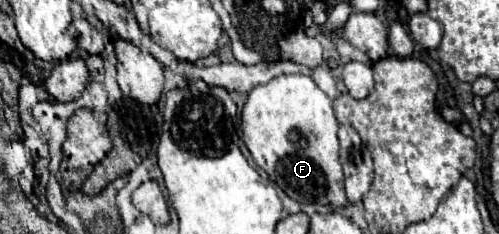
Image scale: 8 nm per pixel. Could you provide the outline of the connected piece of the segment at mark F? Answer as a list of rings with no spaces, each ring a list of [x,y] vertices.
[[[282,74],[256,86],[242,108],[242,140],[254,162],[300,204],[330,204],[334,208],[350,204],[344,192],[336,134],[338,120],[332,100],[304,74]]]

